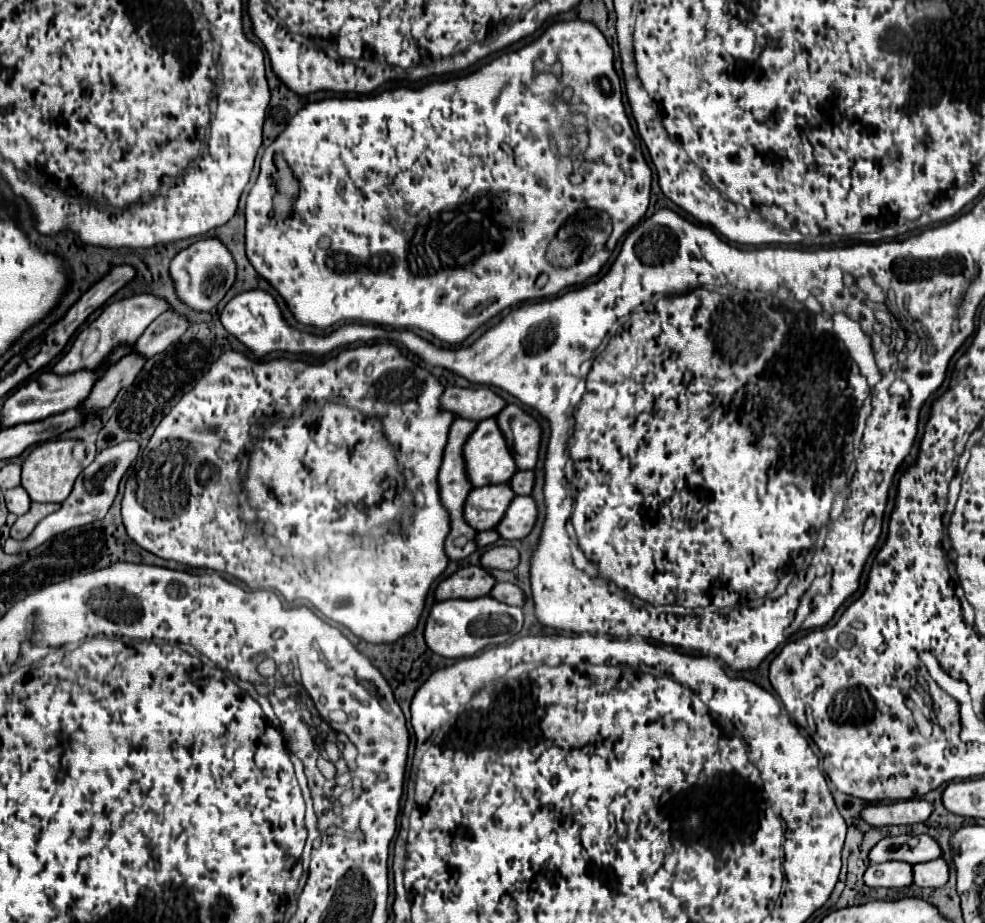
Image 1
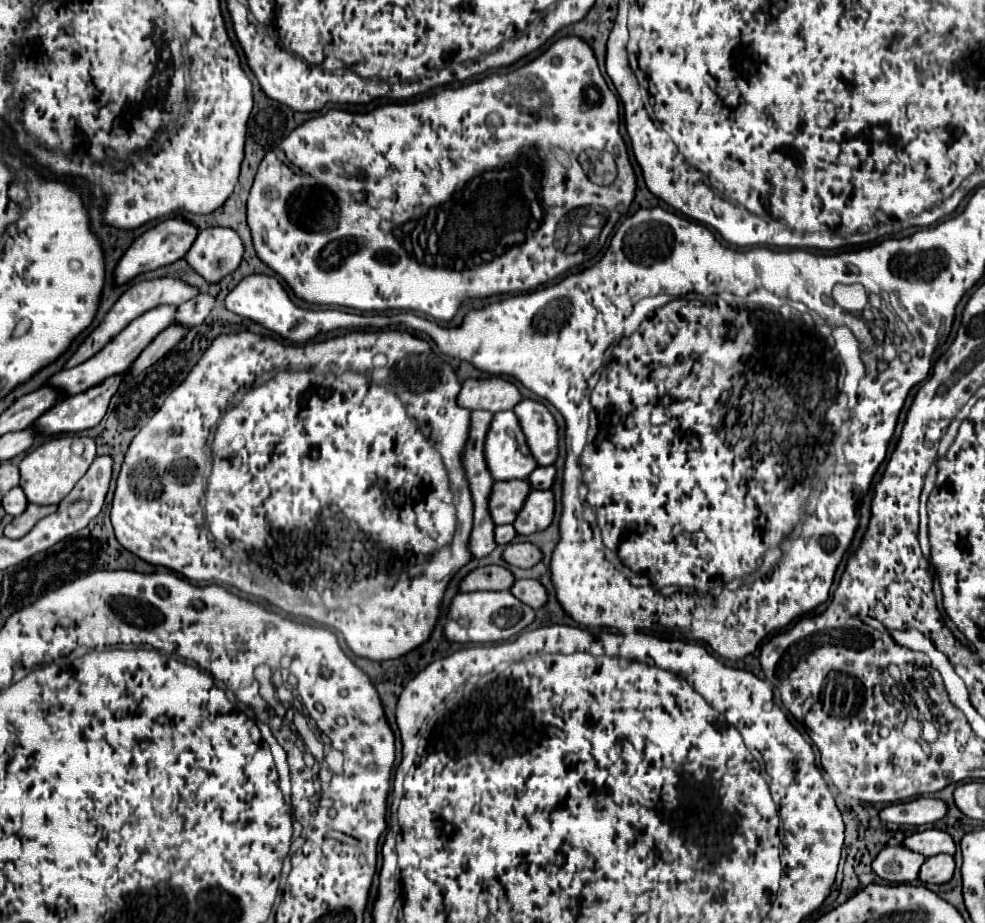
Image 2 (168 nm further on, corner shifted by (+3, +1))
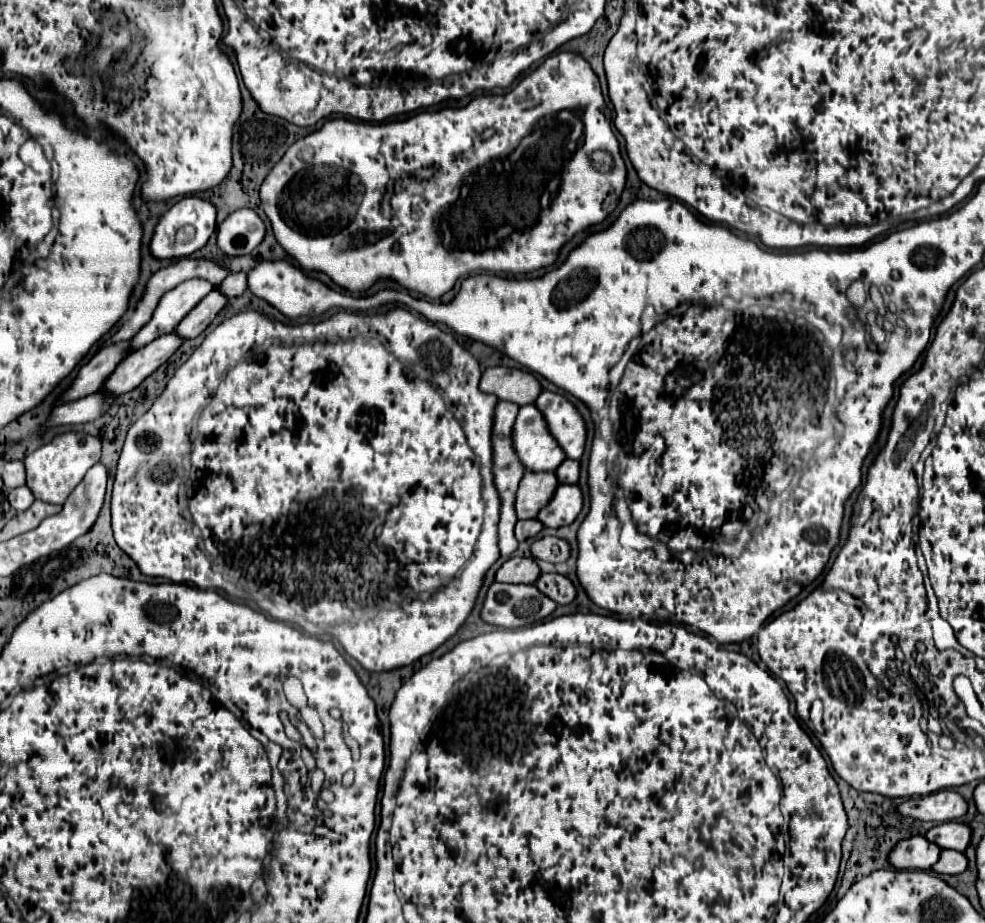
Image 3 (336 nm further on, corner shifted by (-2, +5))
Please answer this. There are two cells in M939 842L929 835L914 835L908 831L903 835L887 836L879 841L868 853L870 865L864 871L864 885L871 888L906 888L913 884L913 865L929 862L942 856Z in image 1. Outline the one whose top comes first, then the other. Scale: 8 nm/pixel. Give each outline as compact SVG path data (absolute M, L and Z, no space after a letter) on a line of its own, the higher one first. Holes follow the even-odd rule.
M908 831L903 835L887 836L879 841L868 853L870 863L887 860L907 861L915 865L929 862L942 856L939 842L929 835L914 835Z
M887 860L870 863L864 871L864 885L871 888L906 888L913 884L913 865L907 861Z

